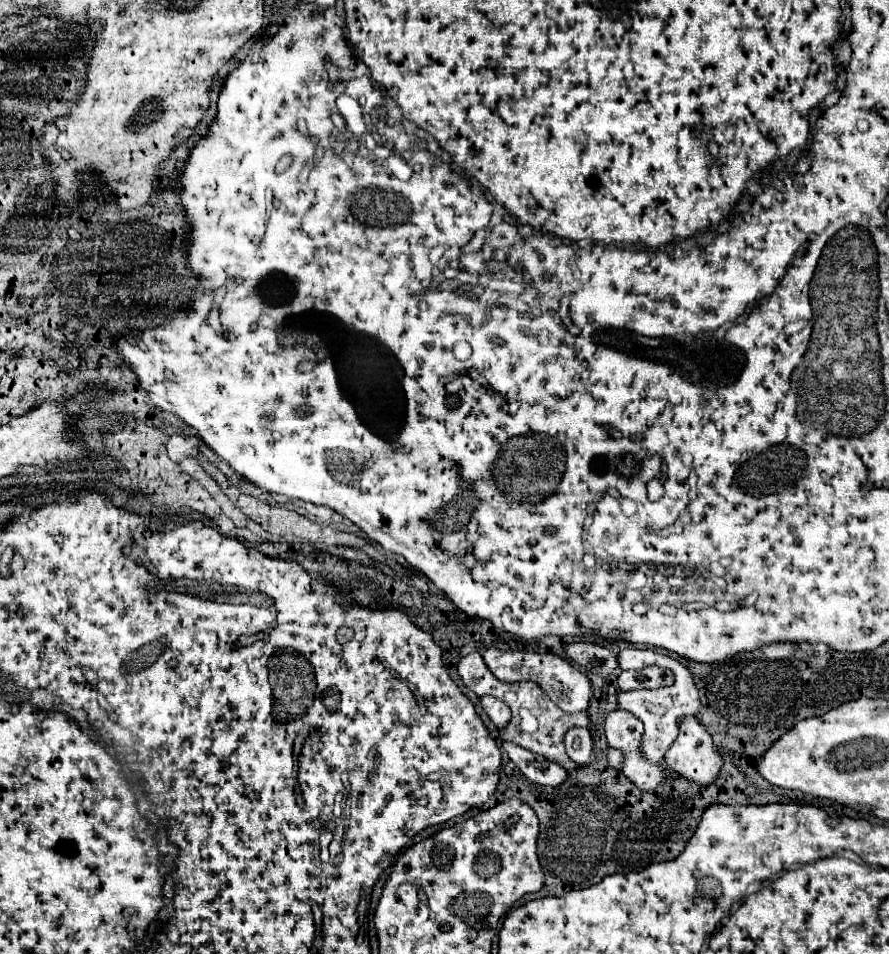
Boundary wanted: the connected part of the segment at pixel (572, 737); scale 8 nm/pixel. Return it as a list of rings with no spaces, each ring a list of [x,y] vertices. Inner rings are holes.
[[[586,728],[568,730],[568,756],[576,764],[588,764],[592,752],[592,736]]]

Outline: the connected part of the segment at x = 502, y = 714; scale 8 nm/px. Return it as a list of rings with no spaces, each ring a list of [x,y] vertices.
[[[482,696],[482,698],[480,698],[480,704],[482,704],[486,716],[492,720],[492,724],[494,724],[498,730],[502,730],[502,728],[510,722],[510,718],[512,718],[512,716],[510,716],[510,708],[508,708],[504,702],[500,702],[500,700],[492,698],[492,696]]]

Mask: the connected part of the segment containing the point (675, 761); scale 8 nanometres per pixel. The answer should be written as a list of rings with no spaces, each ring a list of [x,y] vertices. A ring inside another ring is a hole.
[[[696,716],[680,718],[680,734],[666,754],[666,768],[676,770],[696,786],[706,788],[716,782],[724,762],[714,742],[712,750],[704,750],[704,758],[698,760],[698,722]]]

